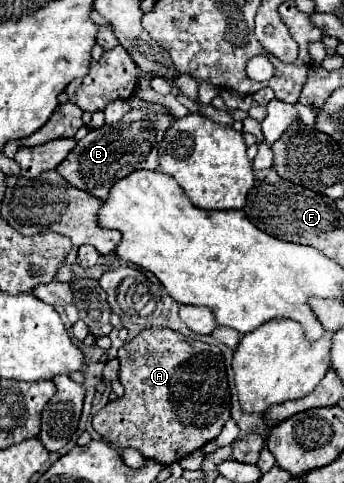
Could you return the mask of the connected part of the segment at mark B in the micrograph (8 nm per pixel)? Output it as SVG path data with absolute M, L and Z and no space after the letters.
M132 108L122 122L118 124L104 124L98 130L90 130L72 150L72 154L68 154L68 158L58 166L60 174L64 174L64 178L84 190L90 192L96 198L106 198L112 184L120 178L124 178L126 174L138 170L138 168L150 168L156 170L158 168L158 148L160 142L164 140L164 134L170 126L172 118L170 112L166 110L154 110L154 108Z

